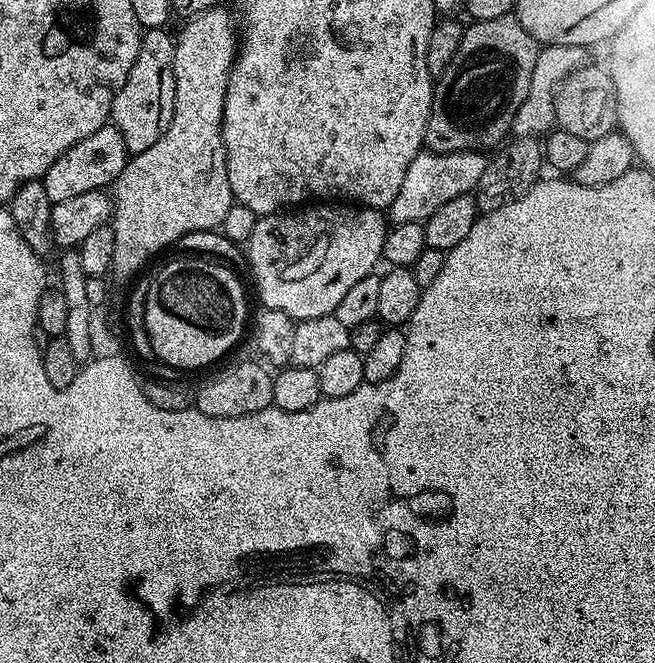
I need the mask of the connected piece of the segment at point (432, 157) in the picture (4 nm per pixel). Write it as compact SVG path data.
M421 150L414 162L406 166L406 176L402 178L402 186L394 197L394 202L386 210L386 216L392 224L414 222L423 224L438 210L450 202L450 198L467 196L475 189L478 178L482 178L482 170L486 170L488 160L483 151L479 152L430 152Z

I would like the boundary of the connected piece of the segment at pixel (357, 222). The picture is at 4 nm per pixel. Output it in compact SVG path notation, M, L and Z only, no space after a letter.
M320 202L317 203L317 205L317 208L300 206L295 210L281 210L279 212L273 212L270 216L259 217L254 226L254 234L250 234L246 245L246 259L250 265L250 276L251 279L256 279L256 288L260 291L261 301L259 303L266 308L282 310L282 314L286 314L297 322L309 320L310 318L322 318L323 316L333 315L338 306L338 302L342 302L342 297L346 294L346 290L350 290L350 286L354 286L354 282L362 282L362 278L373 275L373 273L377 271L376 263L381 263L384 255L386 216L383 211L363 206L333 206L328 202Z

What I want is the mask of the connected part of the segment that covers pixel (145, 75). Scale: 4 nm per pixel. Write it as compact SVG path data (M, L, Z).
M149 28L140 37L138 52L130 72L126 74L126 82L117 90L112 103L111 127L122 134L122 142L129 153L150 150L158 138L166 130L172 120L174 106L174 70L172 55L174 54L173 33L164 28Z

